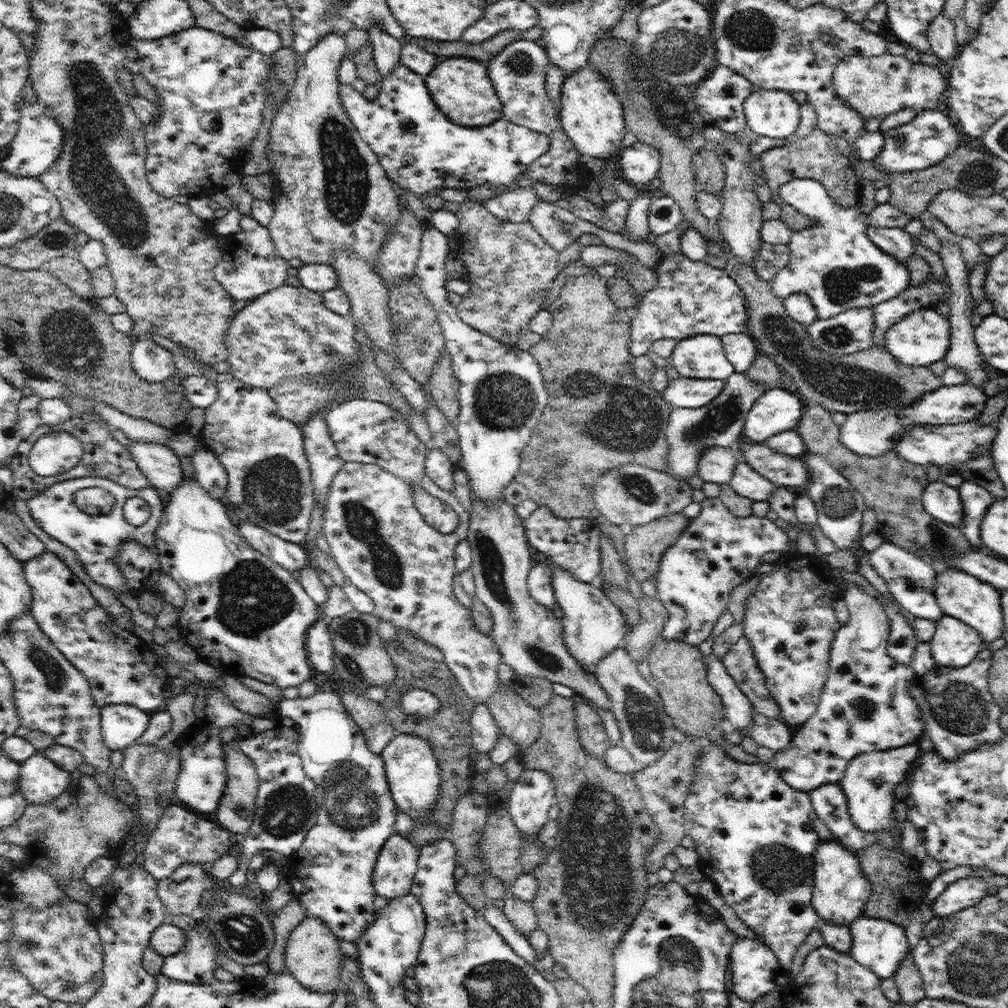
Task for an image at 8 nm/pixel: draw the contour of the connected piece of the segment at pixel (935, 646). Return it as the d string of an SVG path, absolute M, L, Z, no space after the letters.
M942 615L936 621L935 633L929 643L937 665L956 668L970 664L985 646L976 629L948 615Z

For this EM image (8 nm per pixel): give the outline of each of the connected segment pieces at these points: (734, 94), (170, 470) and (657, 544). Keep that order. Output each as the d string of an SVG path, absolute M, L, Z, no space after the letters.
M716 64L712 71L693 87L693 99L699 108L699 113L706 125L721 128L730 134L739 134L746 129L747 122L743 112L746 97L754 91L753 84L744 76L736 74L727 66Z
M131 440L127 449L132 454L132 460L146 475L149 486L156 488L164 496L184 479L180 457L168 445Z
M684 512L668 514L652 522L636 525L632 533L625 536L624 550L626 551L627 568L630 568L630 572L633 573L638 583L656 576L662 555L670 545L678 540L678 537L684 532L689 523L690 519L686 517Z

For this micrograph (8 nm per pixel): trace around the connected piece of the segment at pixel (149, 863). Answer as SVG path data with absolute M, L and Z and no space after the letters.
M180 803L180 806L172 804L164 810L162 818L158 818L156 830L150 834L147 841L143 852L145 857L143 866L156 880L162 880L184 863L196 862L206 866L215 863L218 858L227 854L231 847L237 845L238 839L214 820L208 822L192 812L186 812L186 808Z

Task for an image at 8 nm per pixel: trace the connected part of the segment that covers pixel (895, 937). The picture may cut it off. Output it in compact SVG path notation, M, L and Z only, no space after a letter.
M856 917L849 927L852 934L850 956L858 963L872 969L880 980L893 977L900 961L908 955L910 942L906 938L905 929L892 921L874 917Z

